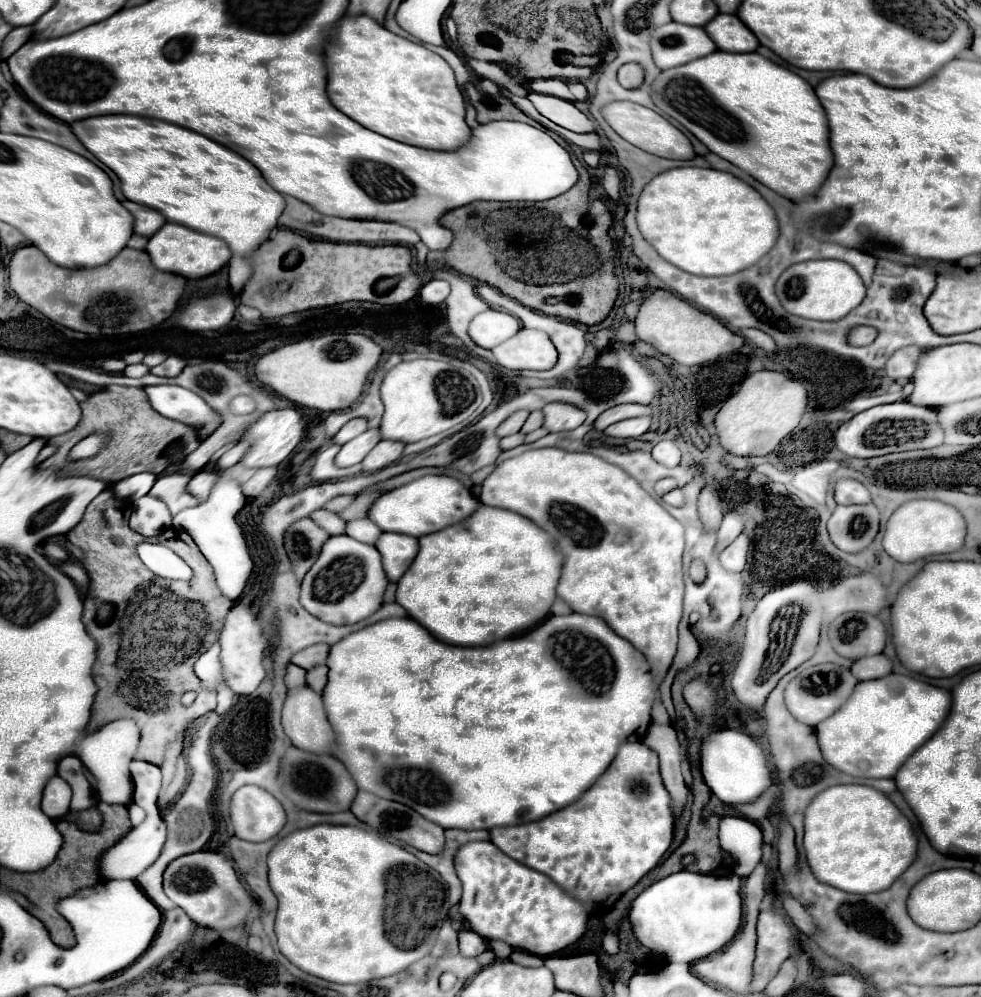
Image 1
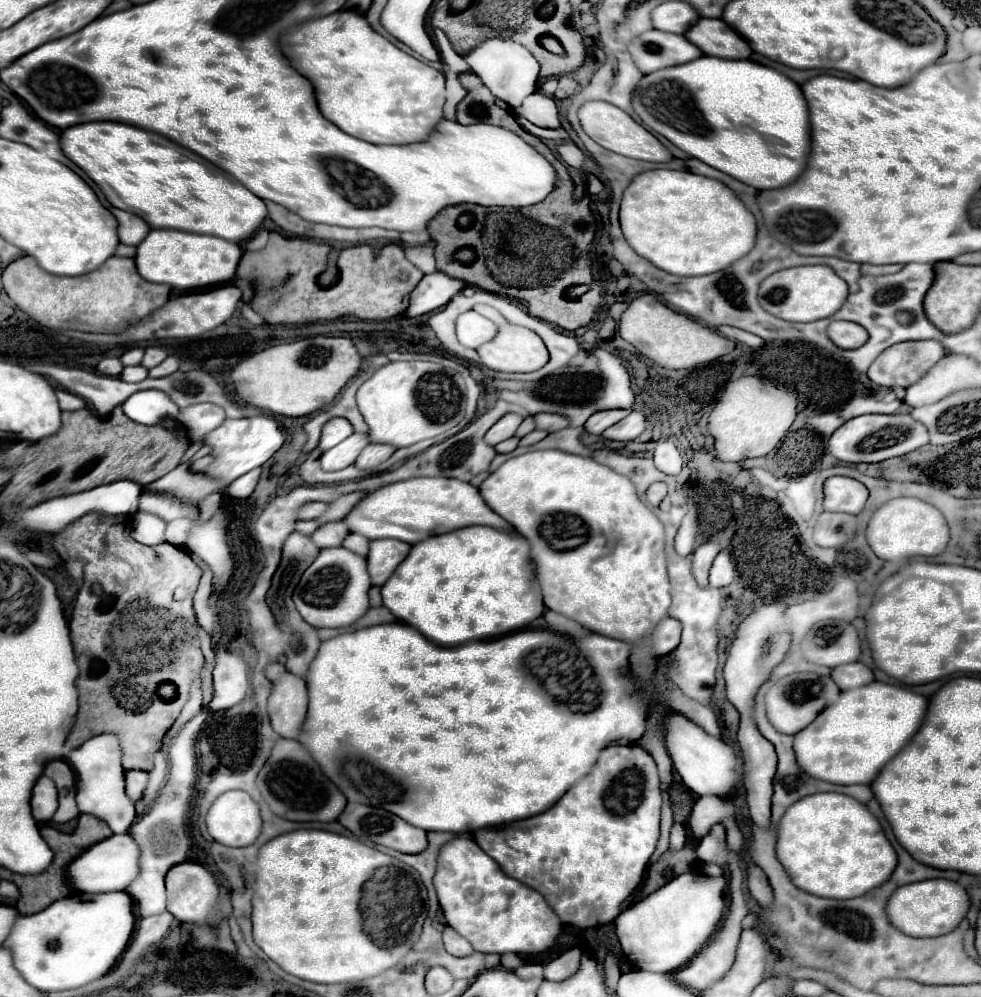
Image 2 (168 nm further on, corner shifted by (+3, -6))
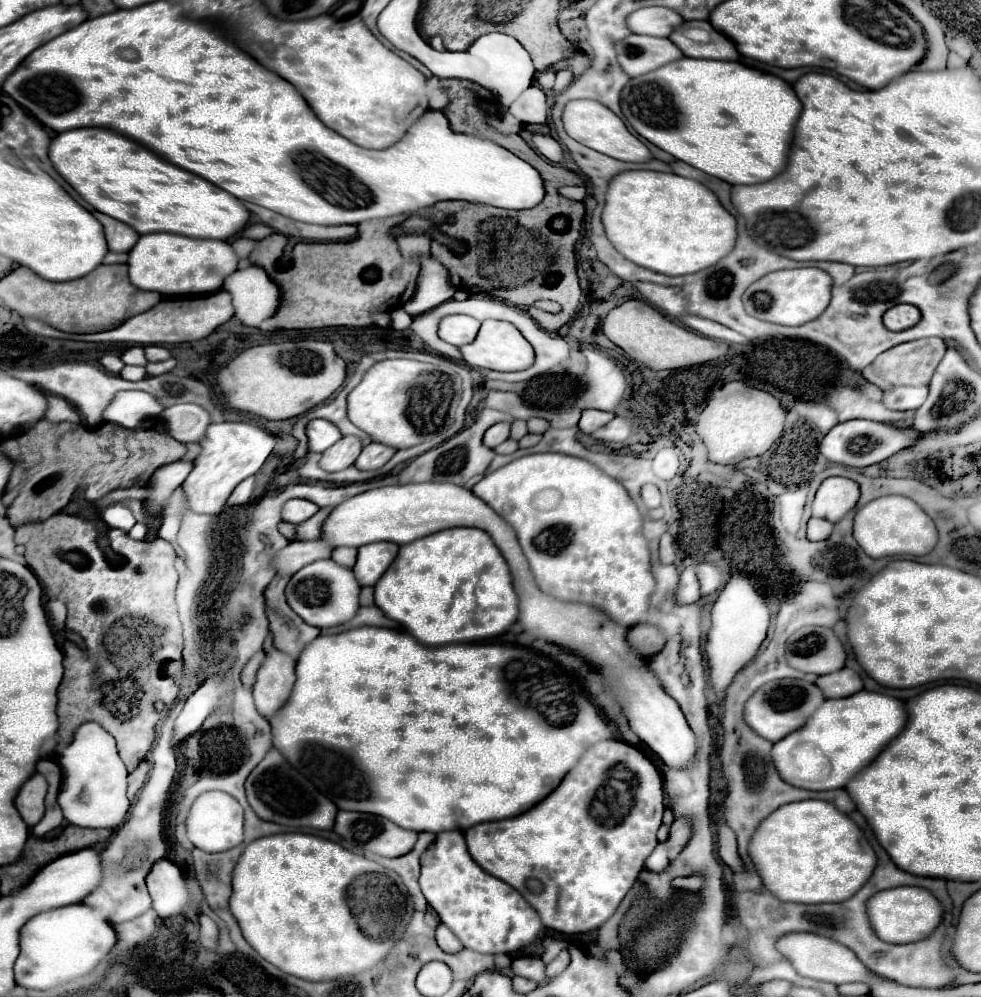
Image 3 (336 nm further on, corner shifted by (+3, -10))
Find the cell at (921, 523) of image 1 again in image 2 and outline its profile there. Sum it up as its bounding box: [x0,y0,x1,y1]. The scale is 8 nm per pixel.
[866,497,950,561]

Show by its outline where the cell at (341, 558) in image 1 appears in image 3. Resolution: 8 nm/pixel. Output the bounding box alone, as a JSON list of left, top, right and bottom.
[286,559,360,629]

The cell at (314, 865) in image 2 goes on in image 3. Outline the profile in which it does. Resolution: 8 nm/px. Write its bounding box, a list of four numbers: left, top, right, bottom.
[230,833,396,981]

